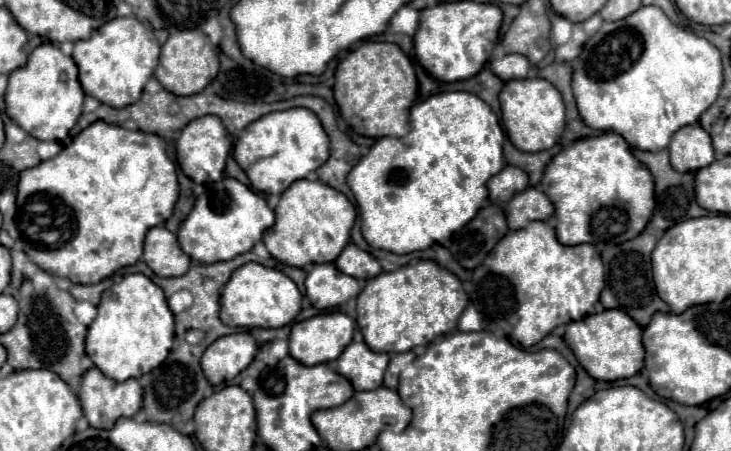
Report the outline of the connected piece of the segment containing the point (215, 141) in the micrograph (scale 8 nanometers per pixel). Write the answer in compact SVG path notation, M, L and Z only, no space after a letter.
M204 115L200 119L190 121L182 129L178 143L176 143L176 161L182 167L182 171L196 183L214 183L214 181L220 181L224 175L230 147L232 147L232 141L222 121L218 121L218 117L214 115Z

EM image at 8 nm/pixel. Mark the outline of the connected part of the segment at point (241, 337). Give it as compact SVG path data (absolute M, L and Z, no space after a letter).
M250 333L224 335L204 351L202 371L212 385L224 385L252 363L256 351L258 345Z

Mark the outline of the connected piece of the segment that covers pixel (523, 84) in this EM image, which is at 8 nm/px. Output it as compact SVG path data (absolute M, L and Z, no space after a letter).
M522 79L522 81L508 81L500 93L502 105L502 125L508 133L508 139L526 153L538 153L554 147L560 139L564 125L566 125L566 107L562 101L560 91L548 83L546 79Z

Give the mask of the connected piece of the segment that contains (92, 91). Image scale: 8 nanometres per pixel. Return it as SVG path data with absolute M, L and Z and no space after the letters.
M116 17L116 19L108 21L106 25L102 25L102 29L94 31L92 37L88 37L86 41L76 41L74 53L72 53L72 59L76 61L78 71L80 71L78 81L84 89L84 93L90 97L96 97L98 101L102 101L110 107L126 107L140 99L146 81L152 77L152 73L158 65L158 57L160 57L160 43L154 37L154 29L148 23L138 21L136 17Z

